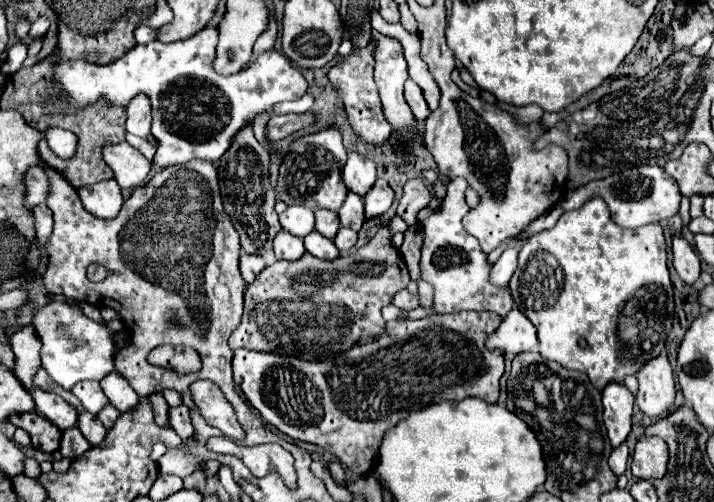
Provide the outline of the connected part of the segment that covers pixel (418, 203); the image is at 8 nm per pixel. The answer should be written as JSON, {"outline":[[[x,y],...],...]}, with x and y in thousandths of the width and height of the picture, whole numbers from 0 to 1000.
{"outline":[[[588,355],[571,359],[563,378],[566,382],[563,382],[563,398],[557,406],[555,430],[560,430],[571,446],[571,454],[583,454],[583,446],[585,446],[583,430],[605,398],[605,390],[602,390],[605,382]]]}

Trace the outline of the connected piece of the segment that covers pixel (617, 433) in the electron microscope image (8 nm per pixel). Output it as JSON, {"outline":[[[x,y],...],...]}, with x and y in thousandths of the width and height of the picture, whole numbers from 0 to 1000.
{"outline":[[[854,761],[843,777],[843,805],[846,805],[846,849],[852,857],[854,884],[866,888],[877,876],[882,861],[882,837],[888,821],[888,785],[882,785],[874,765]]]}

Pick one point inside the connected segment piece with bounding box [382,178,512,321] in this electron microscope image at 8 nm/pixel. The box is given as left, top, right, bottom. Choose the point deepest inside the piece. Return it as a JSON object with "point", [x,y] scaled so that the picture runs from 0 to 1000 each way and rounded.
{"point":[633,520]}

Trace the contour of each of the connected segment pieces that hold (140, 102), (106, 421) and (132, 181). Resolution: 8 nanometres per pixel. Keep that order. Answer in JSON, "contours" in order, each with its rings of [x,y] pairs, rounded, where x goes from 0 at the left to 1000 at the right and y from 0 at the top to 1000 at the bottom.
{"contours":[[[[188,191],[188,199],[182,199],[176,223],[179,223],[179,243],[176,243],[179,263],[185,263],[196,275],[207,275],[210,243],[213,243],[210,199],[204,199],[204,191]]],[[[151,805],[148,813],[143,813],[143,821],[137,821],[137,833],[143,837],[143,845],[146,845],[148,853],[154,853],[165,829],[168,829],[168,821],[165,821],[162,813],[157,813],[154,805]]],[[[165,283],[165,287],[146,287],[143,291],[143,311],[148,319],[148,331],[160,343],[160,359],[165,371],[174,378],[193,375],[210,335],[213,323],[204,319],[190,295],[185,295],[179,283]]]]}

